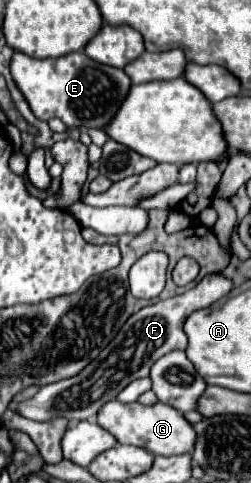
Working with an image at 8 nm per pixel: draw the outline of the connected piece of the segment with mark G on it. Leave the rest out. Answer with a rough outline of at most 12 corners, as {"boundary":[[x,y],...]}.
{"boundary":[[119,400],[97,424],[155,456],[187,454],[195,430],[175,408]]}

